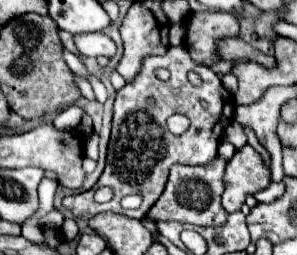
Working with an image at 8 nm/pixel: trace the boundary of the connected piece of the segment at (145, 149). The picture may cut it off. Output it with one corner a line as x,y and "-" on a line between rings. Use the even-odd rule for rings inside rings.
184,44
170,46
168,52
162,56
146,56
138,76
126,82
126,86
120,88
116,94
108,158
100,180
92,190
64,198
62,206
70,210
72,216
84,220
90,220
92,216
108,210
142,220
162,194
172,164
204,164
218,154
218,144
222,142
226,126
232,122
232,112
232,94
224,88
212,68
198,64
190,58
-
158,68
166,68
170,72
170,80
158,80
154,76
154,70
-
188,72
196,72
202,78
202,86
190,84
186,76
-
148,100
154,100
154,104
150,104
-
172,114
184,114
186,118
190,118
190,128
182,136
174,136
166,128
166,118
-
148,116
158,128
148,128
-
100,186
110,186
114,190
114,198
108,204
94,202
94,190
-
136,192
144,198
142,206
138,210
124,210
120,206
120,200

